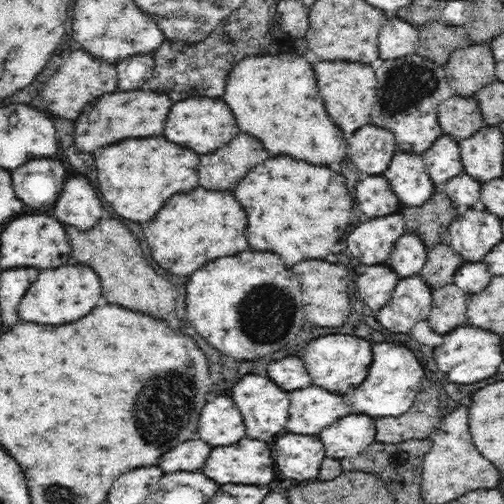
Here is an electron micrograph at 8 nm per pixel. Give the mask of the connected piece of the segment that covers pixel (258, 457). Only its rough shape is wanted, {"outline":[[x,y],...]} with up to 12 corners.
{"outline":[[218,446],[204,474],[218,484],[268,484],[270,446]]}

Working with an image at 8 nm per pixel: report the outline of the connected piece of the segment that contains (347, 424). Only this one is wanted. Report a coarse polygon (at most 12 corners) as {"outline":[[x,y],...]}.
{"outline":[[348,414],[322,430],[326,456],[356,458],[375,441],[374,420]]}

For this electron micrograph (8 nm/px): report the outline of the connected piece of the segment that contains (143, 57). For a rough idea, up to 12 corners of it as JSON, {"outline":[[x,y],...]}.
{"outline":[[152,54],[118,62],[120,90],[142,88],[154,74]]}

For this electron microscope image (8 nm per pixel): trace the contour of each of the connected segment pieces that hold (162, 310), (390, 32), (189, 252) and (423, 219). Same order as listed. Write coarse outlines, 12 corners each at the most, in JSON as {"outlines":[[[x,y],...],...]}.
{"outlines":[[[120,220],[64,224],[110,304],[168,320],[176,286]],[[388,18],[378,36],[380,58],[414,53],[419,32],[400,18]],[[230,190],[170,198],[144,232],[154,260],[190,276],[246,250]],[[437,189],[422,206],[402,210],[405,230],[430,250],[448,242],[459,215]]]}

